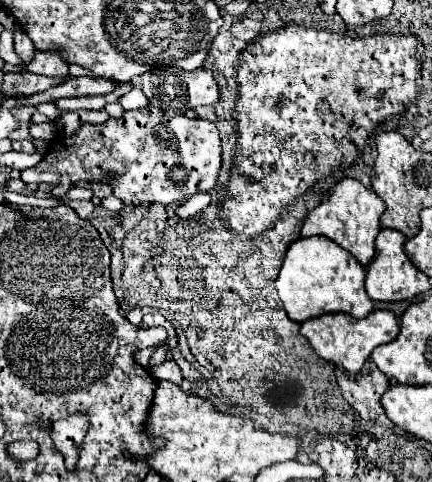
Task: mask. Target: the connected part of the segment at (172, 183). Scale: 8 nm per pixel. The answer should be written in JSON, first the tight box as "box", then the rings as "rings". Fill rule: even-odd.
{"box":[22,107,220,207],"rings":[[[146,107],[138,111],[126,111],[122,119],[108,119],[102,125],[82,125],[82,129],[72,135],[60,135],[58,141],[50,141],[46,155],[42,161],[26,171],[22,171],[24,183],[50,183],[52,195],[62,197],[66,195],[76,181],[94,181],[106,183],[112,187],[112,193],[128,207],[132,205],[148,205],[148,203],[182,203],[196,193],[208,193],[216,185],[216,177],[220,171],[220,137],[218,129],[212,121],[204,119],[190,119],[186,115],[170,117],[160,107]]]}

